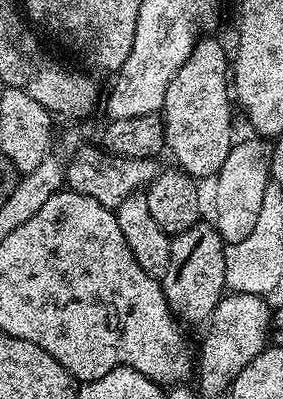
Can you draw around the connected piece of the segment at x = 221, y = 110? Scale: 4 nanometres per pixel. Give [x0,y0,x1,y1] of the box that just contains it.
[160,35,235,179]

